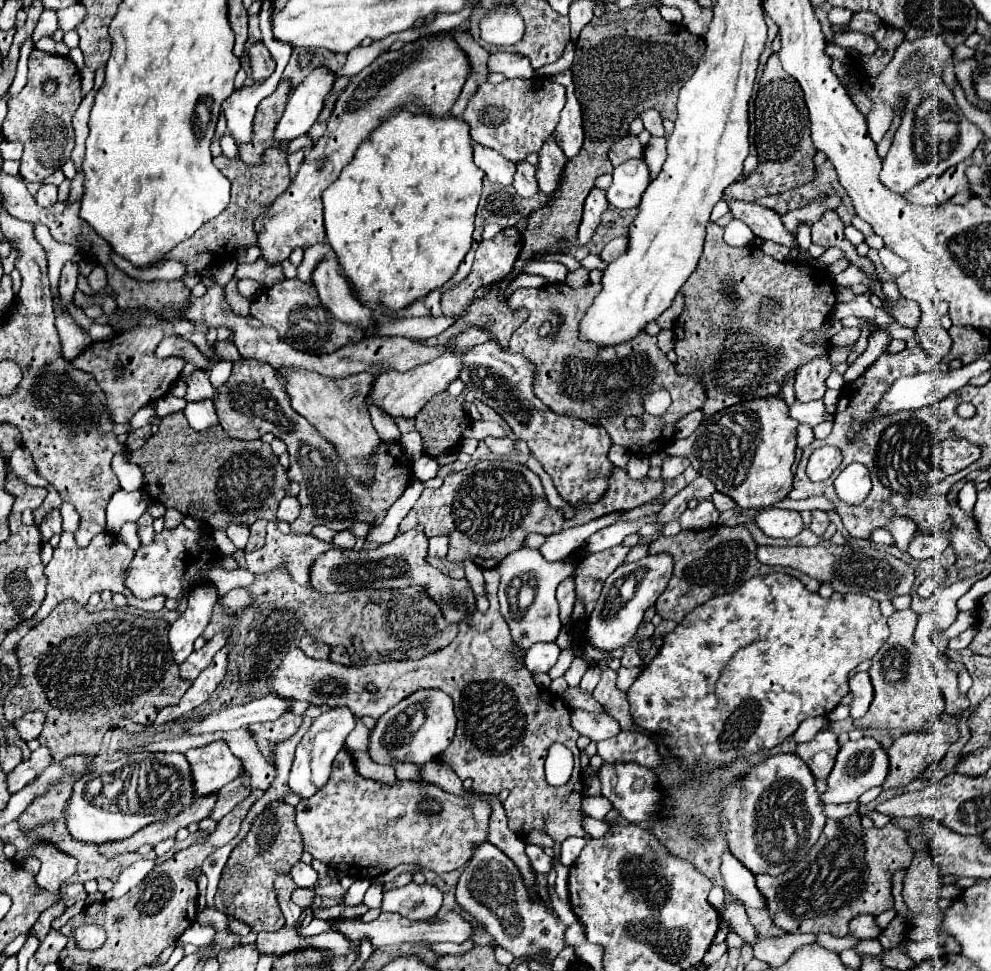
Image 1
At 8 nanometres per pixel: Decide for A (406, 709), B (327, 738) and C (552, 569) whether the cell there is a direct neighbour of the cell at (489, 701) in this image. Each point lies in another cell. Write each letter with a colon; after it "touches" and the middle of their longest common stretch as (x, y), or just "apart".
A: touches (430, 688)
B: touches (345, 706)
C: touches (501, 613)

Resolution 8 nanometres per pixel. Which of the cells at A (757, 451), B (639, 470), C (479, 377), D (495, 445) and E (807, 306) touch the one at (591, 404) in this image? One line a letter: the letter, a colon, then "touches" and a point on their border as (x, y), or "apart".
A: touches (668, 445)
B: touches (639, 454)
C: touches (548, 405)
D: apart
E: touches (700, 379)

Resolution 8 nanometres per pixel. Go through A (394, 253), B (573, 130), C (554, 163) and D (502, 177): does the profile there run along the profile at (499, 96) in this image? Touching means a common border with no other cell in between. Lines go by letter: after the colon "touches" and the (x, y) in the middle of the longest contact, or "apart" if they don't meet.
A: touches (469, 129)
B: touches (564, 104)
C: touches (544, 144)
D: touches (495, 150)

